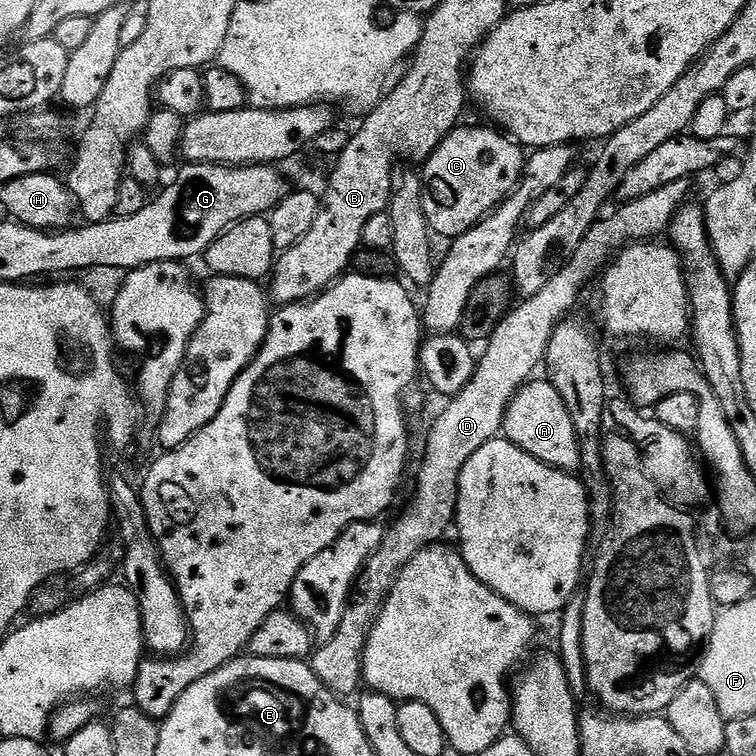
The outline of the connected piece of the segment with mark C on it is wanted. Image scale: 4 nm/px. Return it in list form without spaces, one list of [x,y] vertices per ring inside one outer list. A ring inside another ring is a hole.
[[[458,126],[449,136],[442,138],[434,154],[430,154],[430,158],[422,164],[424,172],[422,171],[420,197],[428,219],[428,227],[437,237],[455,238],[466,234],[479,220],[489,216],[516,189],[524,174],[526,152],[515,140],[495,127],[492,127],[493,129],[464,127]]]

